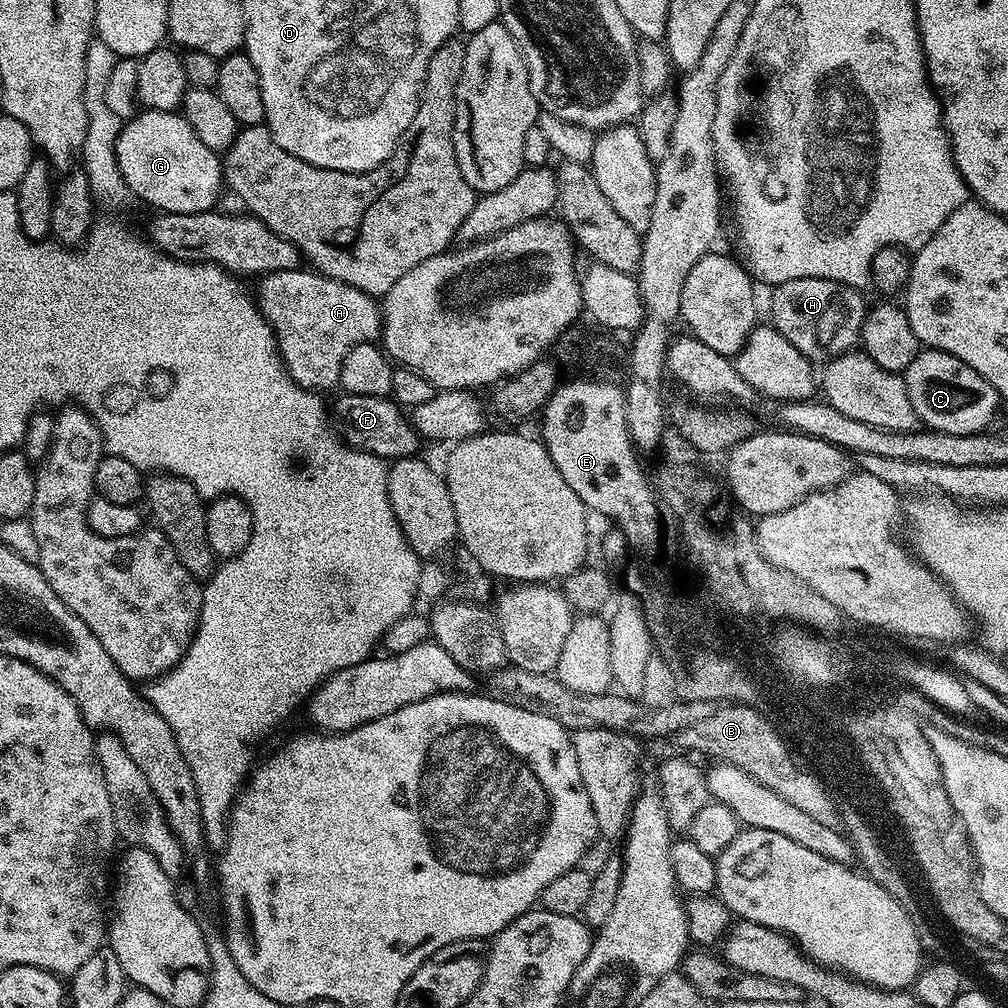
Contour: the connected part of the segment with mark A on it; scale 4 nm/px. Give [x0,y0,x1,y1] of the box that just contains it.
[254,268,382,390]

